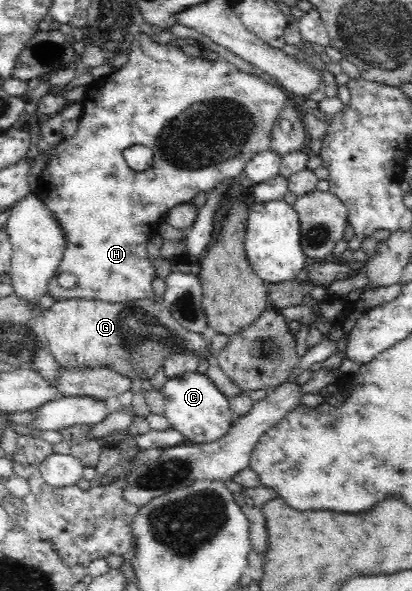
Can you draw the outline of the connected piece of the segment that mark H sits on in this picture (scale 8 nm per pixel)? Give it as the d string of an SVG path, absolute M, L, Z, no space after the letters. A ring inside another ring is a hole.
M139 33L136 39L129 47L129 59L125 65L119 67L112 75L94 81L86 87L86 92L81 99L83 102L83 112L79 120L76 135L71 138L66 138L60 142L52 152L53 157L43 171L42 177L37 181L37 189L35 194L43 201L48 210L52 212L54 218L60 222L64 234L66 234L66 242L68 242L68 249L64 251L64 257L60 261L58 270L52 279L49 281L49 288L47 291L54 297L55 301L62 297L91 297L92 299L99 299L100 301L110 301L112 303L122 303L122 301L146 300L152 299L154 290L152 290L152 280L156 277L155 268L148 255L147 243L150 234L157 233L158 224L166 213L181 205L182 203L189 203L193 201L193 197L204 191L212 190L217 187L220 182L225 180L232 180L235 178L246 163L261 151L271 149L271 133L273 125L278 119L280 111L286 105L286 93L280 88L268 84L257 76L238 71L236 67L231 64L216 61L213 58L206 56L190 57L182 52L182 48L174 46L174 44L158 44L150 39L149 36ZM128 145L146 145L154 151L154 161L150 169L146 171L132 171L124 157L122 151ZM60 273L72 273L76 275L76 286L74 288L62 288L56 281Z

